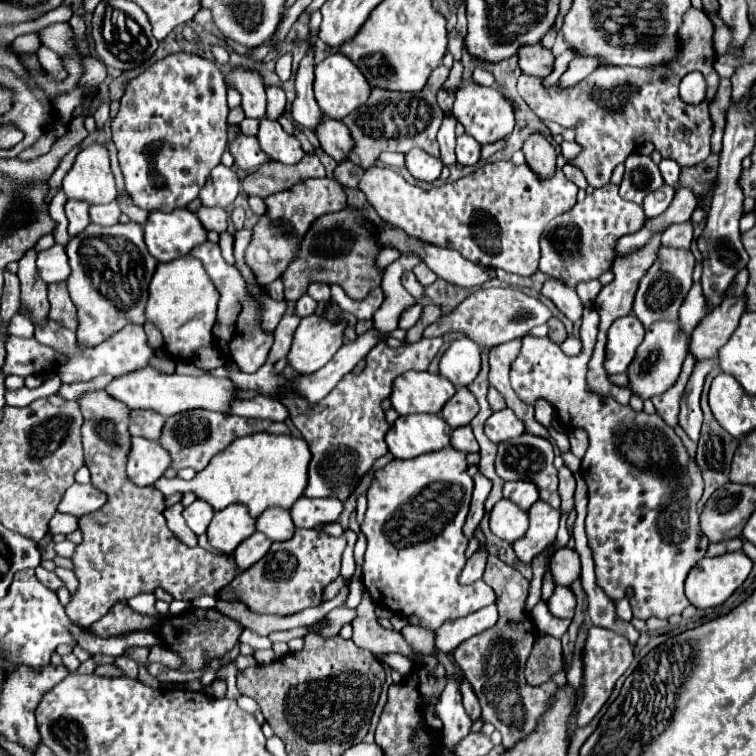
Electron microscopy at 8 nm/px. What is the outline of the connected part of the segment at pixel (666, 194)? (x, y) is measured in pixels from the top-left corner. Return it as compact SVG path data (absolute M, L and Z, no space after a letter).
M663 185L661 189L649 193L643 201L645 215L647 217L659 217L669 207L669 203L673 201L673 195L675 195L675 189L669 187L669 185Z

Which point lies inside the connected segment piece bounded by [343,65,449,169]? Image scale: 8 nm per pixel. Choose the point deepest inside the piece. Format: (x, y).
(391, 120)

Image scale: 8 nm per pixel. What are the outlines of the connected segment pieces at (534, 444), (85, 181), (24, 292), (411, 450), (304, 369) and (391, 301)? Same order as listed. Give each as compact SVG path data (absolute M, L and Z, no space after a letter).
M519 435L515 439L507 439L503 443L499 443L499 453L495 459L495 471L503 481L533 481L539 487L541 499L545 499L545 503L549 503L551 507L559 509L559 493L557 493L557 469L553 467L553 445L551 441L543 439L543 437L535 437L535 435Z
M89 145L77 155L71 171L63 179L63 191L67 199L87 201L91 205L111 203L117 197L105 145Z
M29 249L25 253L25 257L19 261L17 277L21 281L21 303L27 307L27 311L31 311L33 319L43 321L43 319L47 319L47 313L49 313L47 285L37 275L35 259L37 259L37 251Z
M407 415L393 423L385 441L393 457L413 459L449 447L451 431L453 429L439 415Z
M317 315L301 319L287 355L289 367L307 375L319 371L325 363L329 363L329 359L333 359L327 355L335 355L345 341L347 324L345 319L339 322Z
M401 255L393 265L385 269L385 279L381 281L381 289L385 289L385 299L381 307L373 315L373 323L381 333L389 333L397 329L399 315L415 303L415 299L405 291L401 285L401 275L407 269L413 269L417 263L421 263L415 255Z

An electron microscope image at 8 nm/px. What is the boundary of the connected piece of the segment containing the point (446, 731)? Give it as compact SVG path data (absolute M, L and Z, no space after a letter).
M461 670L453 677L446 676L447 687L435 705L435 711L443 724L442 743L448 748L454 747L463 737L467 737L473 725L473 721L469 721L467 717L462 695L459 695L459 683L463 677Z

